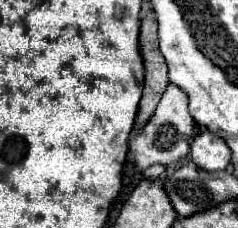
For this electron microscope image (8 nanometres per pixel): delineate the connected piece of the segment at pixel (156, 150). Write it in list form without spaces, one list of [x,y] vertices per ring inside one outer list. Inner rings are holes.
[[[170,84],[160,98],[152,118],[148,120],[146,128],[138,130],[130,138],[130,158],[134,160],[138,170],[146,170],[150,164],[174,164],[188,156],[190,142],[194,134],[194,120],[188,112],[188,96],[176,84]]]

